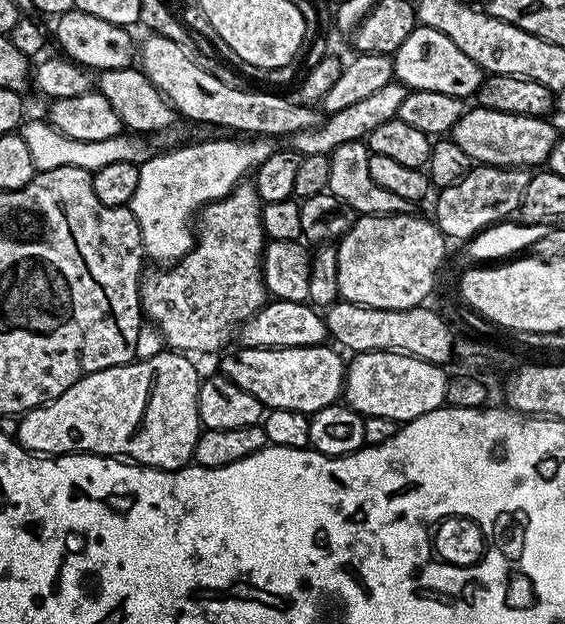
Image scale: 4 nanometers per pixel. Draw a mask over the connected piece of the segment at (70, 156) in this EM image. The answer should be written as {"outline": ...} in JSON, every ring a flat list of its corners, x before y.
{"outline":[[27,121,21,127,20,133,24,144,28,144,28,149,32,151,34,168,38,172,61,166,75,166,93,172,104,168,104,164,120,164,121,162,141,164,149,160,152,155,152,149,145,142,147,139,141,133,123,132,112,136,112,140,81,142,64,136,55,126,50,125,49,121,29,122]]}

